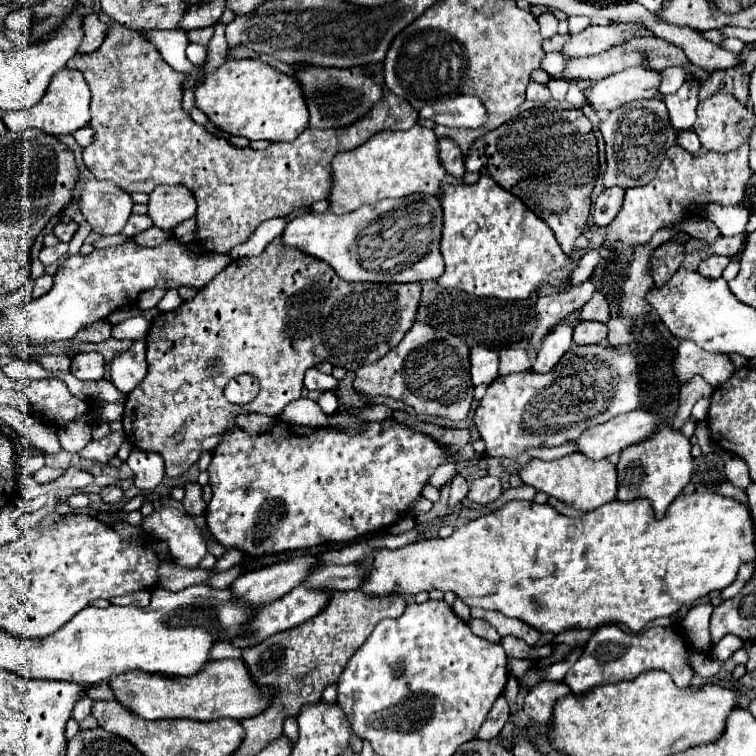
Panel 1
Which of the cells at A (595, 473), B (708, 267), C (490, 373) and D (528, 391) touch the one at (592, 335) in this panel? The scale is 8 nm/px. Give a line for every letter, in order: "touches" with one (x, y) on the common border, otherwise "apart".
A: apart
B: apart
C: apart
D: touches (589, 343)

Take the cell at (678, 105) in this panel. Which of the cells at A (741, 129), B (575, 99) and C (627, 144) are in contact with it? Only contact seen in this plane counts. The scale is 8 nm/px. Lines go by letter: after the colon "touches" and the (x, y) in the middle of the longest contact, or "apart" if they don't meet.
A: touches (695, 115)
B: apart
C: touches (669, 117)

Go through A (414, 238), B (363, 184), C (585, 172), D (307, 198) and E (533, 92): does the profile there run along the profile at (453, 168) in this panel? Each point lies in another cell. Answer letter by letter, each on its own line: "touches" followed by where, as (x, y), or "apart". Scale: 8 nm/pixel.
A: apart
B: touches (438, 159)
C: touches (464, 165)
D: apart
E: apart

